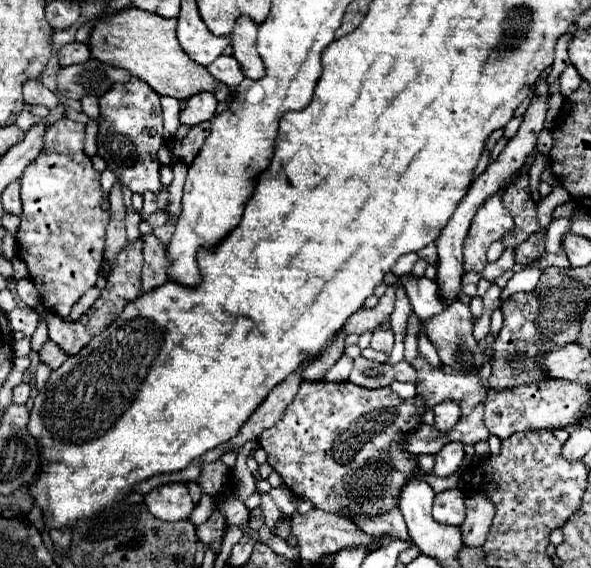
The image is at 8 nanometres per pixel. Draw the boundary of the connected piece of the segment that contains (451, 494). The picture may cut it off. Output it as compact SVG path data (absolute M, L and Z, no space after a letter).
M458 489L436 493L432 515L442 525L460 525L464 521L464 495Z

